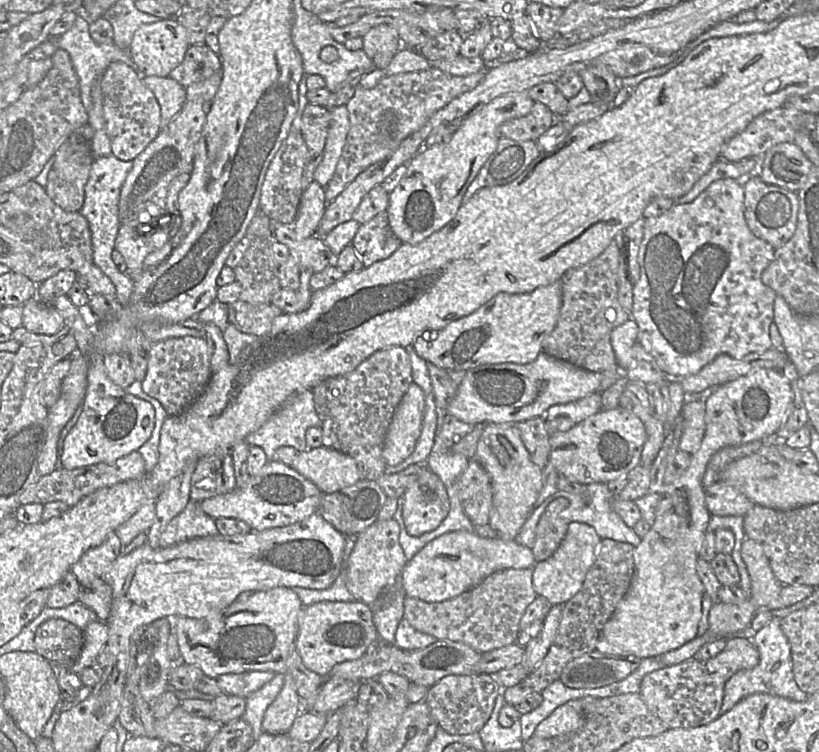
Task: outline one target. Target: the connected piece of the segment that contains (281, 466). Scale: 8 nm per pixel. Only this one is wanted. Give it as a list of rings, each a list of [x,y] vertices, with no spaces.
[[[273,459],[268,461],[257,475],[250,476],[244,486],[202,501],[201,508],[213,519],[243,520],[252,528],[252,531],[261,532],[300,522],[318,512],[322,494],[313,482],[291,466]]]

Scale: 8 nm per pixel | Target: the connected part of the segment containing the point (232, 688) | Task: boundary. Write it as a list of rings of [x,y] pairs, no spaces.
[[[252,670],[241,673],[226,673],[215,679],[224,693],[247,697],[272,680],[274,675],[275,673],[271,671]]]

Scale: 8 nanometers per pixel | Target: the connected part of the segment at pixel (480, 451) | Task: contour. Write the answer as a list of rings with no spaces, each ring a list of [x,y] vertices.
[[[486,424],[474,457],[488,473],[493,497],[489,526],[504,540],[515,540],[533,510],[544,482],[544,469],[532,462],[516,424]]]

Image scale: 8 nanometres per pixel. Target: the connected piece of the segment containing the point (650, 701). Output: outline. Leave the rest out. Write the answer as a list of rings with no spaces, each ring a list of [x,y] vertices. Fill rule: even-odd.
[[[731,636],[727,638],[724,649],[707,661],[690,658],[648,673],[642,679],[639,694],[650,712],[659,718],[667,729],[702,726],[721,715],[726,682],[738,671],[754,668],[758,662],[758,650],[749,639]]]

